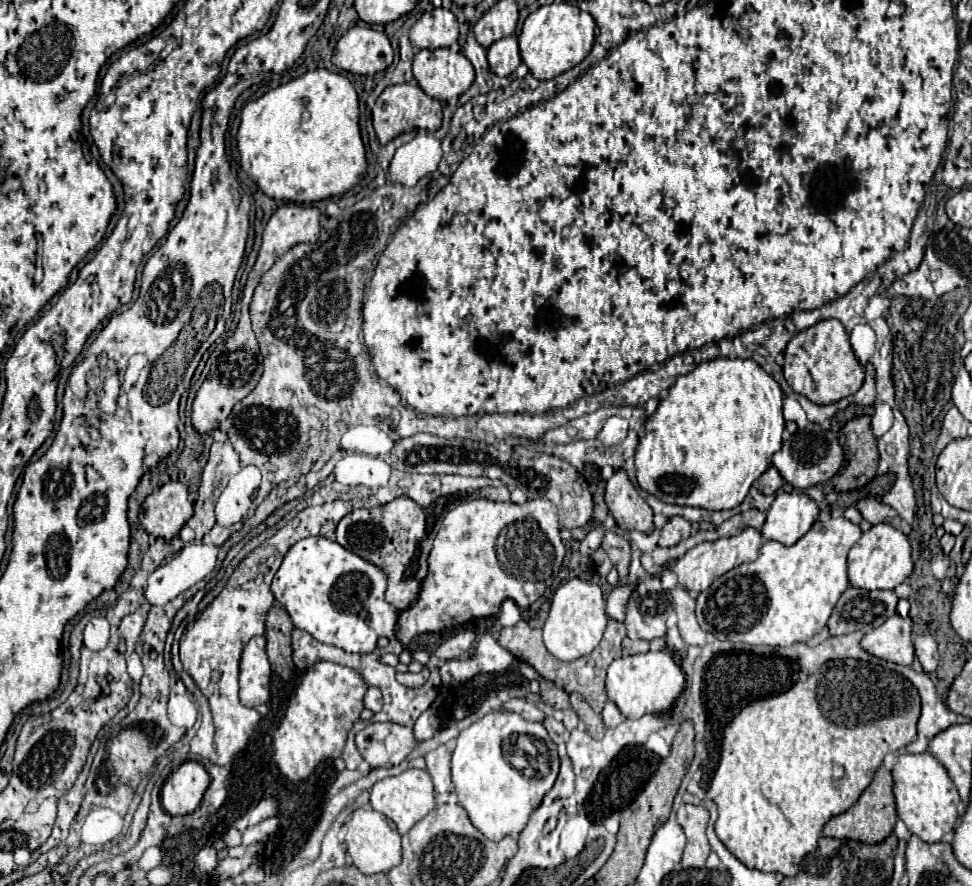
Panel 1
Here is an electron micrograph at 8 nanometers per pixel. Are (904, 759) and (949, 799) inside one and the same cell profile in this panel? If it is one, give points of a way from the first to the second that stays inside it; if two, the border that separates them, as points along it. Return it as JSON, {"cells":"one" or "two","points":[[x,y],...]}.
{"cells":"one","points":[[932,773],[947,799]]}

